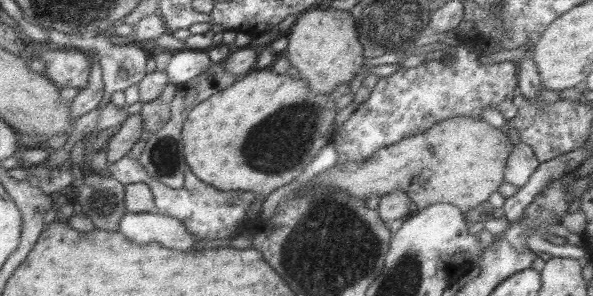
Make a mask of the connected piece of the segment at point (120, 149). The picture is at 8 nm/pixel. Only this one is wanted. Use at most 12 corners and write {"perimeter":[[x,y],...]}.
{"perimeter":[[130,115],[104,145],[106,163],[130,151],[142,134],[142,117]]}

